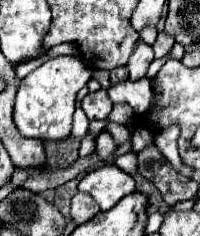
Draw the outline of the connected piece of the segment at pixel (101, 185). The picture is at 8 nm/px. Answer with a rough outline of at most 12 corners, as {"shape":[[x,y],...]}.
{"shape":[[116,164],[88,172],[80,192],[102,210],[134,192],[134,178]]}

